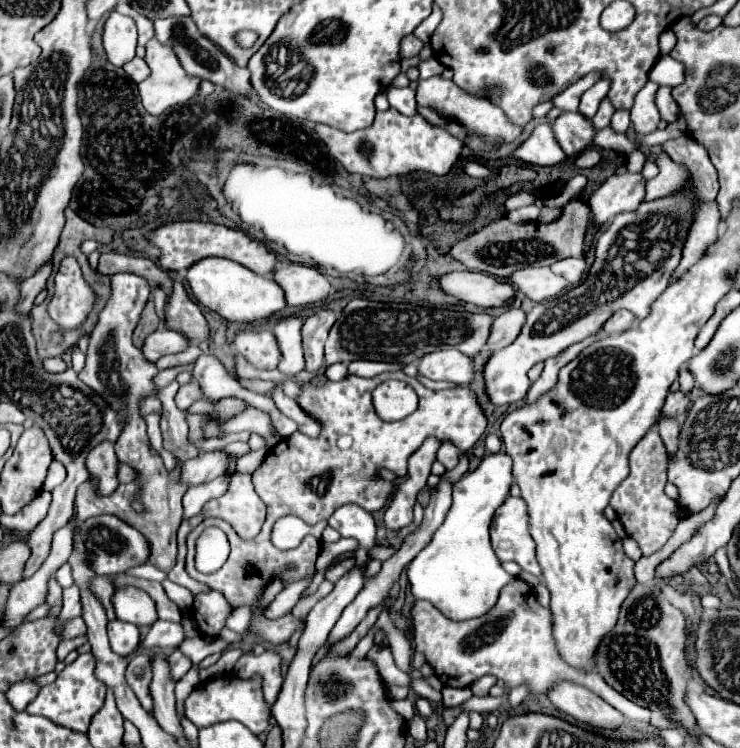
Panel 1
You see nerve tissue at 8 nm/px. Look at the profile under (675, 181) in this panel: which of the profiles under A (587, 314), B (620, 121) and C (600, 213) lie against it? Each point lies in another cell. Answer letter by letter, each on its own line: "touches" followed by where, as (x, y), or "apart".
A: touches (681, 188)
B: apart
C: touches (644, 190)

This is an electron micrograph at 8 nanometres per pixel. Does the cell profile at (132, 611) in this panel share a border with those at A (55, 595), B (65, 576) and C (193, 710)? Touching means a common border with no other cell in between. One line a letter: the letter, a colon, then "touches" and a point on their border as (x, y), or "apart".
A: apart
B: apart
C: apart

